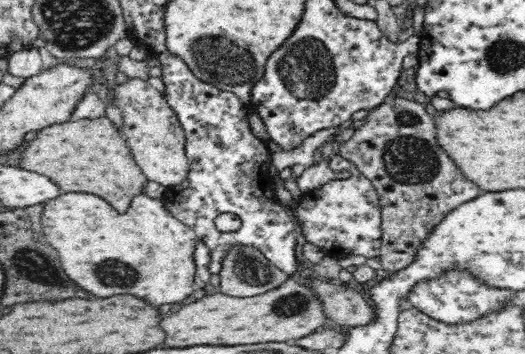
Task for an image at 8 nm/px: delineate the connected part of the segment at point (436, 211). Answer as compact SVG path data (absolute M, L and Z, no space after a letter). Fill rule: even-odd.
M403 97L387 98L382 104L368 109L363 120L362 125L352 134L352 138L340 143L336 154L355 164L359 171L372 181L372 186L376 189L377 207L380 209L382 220L379 257L382 261L382 273L391 273L412 264L422 239L432 232L432 228L439 224L440 220L444 220L447 212L476 198L478 194L482 194L482 191L460 174L459 168L455 167L439 147L435 139L433 115L426 113L418 98L411 97L409 100Z

